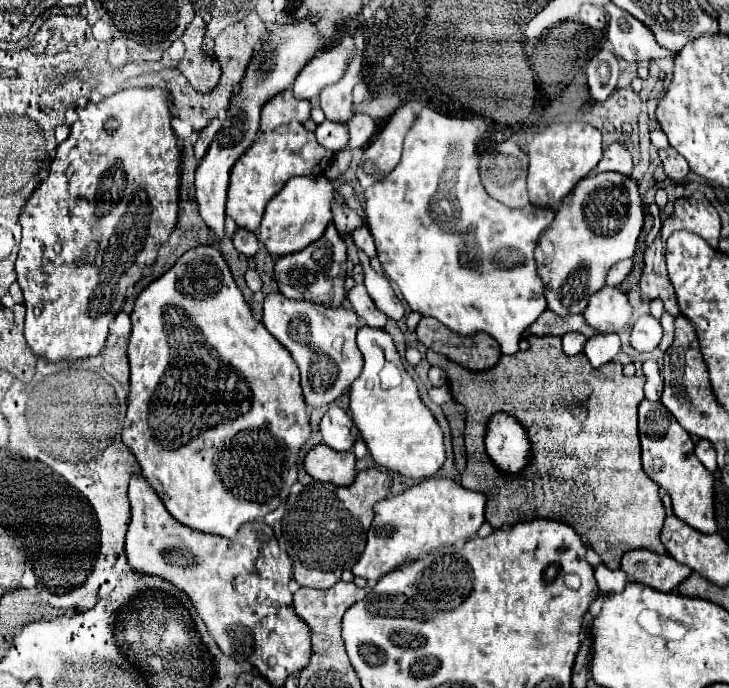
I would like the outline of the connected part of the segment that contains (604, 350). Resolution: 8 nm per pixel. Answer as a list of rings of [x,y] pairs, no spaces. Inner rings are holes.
[[[615,333],[613,337],[591,337],[585,343],[585,355],[593,367],[601,367],[613,361],[617,351],[619,351],[619,335]]]

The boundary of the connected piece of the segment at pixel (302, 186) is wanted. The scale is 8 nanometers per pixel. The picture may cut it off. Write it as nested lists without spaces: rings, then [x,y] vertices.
[[[325,175],[291,177],[285,183],[285,187],[277,193],[277,197],[269,201],[259,227],[259,241],[275,257],[289,255],[309,247],[313,241],[317,241],[325,233],[329,221],[333,221],[331,207],[333,207],[335,195],[337,191]]]

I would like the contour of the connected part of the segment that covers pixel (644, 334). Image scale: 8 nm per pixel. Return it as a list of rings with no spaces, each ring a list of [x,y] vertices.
[[[643,315],[635,321],[631,329],[631,345],[637,351],[653,351],[659,345],[661,335],[663,335],[663,329],[659,319],[655,319],[653,315]]]

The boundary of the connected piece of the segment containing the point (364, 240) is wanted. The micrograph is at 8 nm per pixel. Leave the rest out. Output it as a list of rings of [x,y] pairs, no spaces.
[[[361,227],[361,229],[353,231],[353,239],[355,239],[355,245],[357,245],[369,259],[377,257],[377,249],[375,249],[373,237],[371,237],[371,233],[369,233],[367,227]]]

